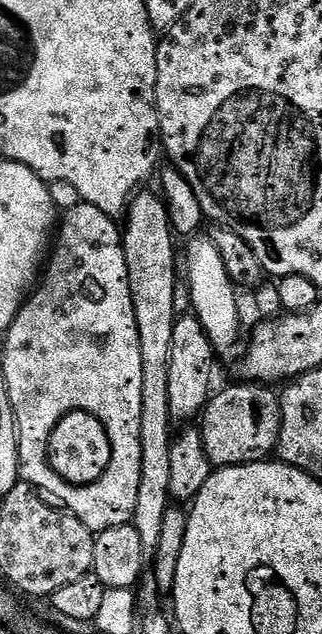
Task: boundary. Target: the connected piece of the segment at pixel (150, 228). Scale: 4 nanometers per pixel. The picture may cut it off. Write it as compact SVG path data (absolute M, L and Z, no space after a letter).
M141 190L130 199L123 216L121 245L127 258L127 282L131 286L131 302L135 306L135 326L139 326L139 354L143 354L143 418L139 418L139 442L141 443L141 469L139 470L139 494L135 498L135 510L131 523L139 530L141 549L146 554L156 553L159 533L163 527L163 514L171 506L171 446L175 435L175 421L171 418L167 399L168 375L171 363L171 333L179 315L177 309L177 248L173 245L175 233L166 205L155 191Z

